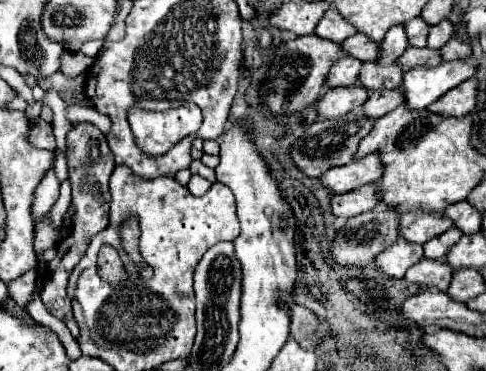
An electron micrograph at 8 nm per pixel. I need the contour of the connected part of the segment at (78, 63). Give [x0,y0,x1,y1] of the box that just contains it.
[58,51,94,77]

